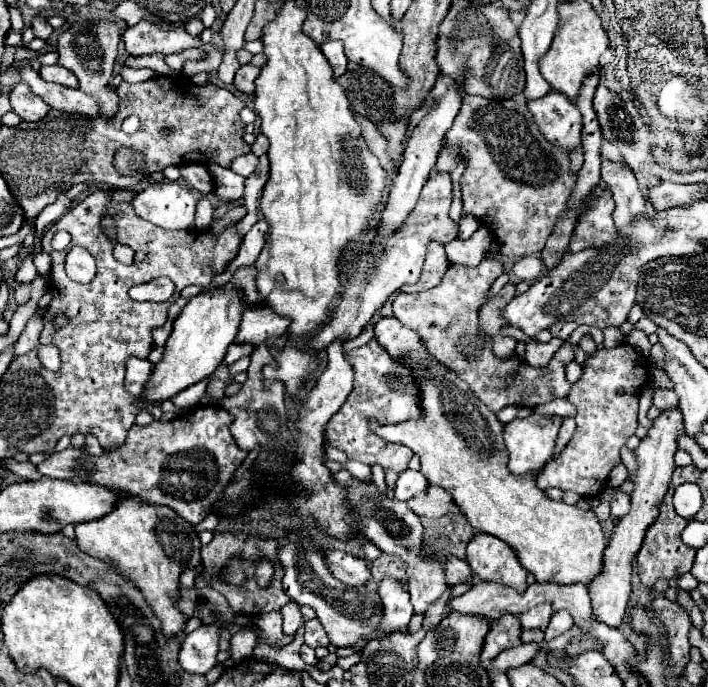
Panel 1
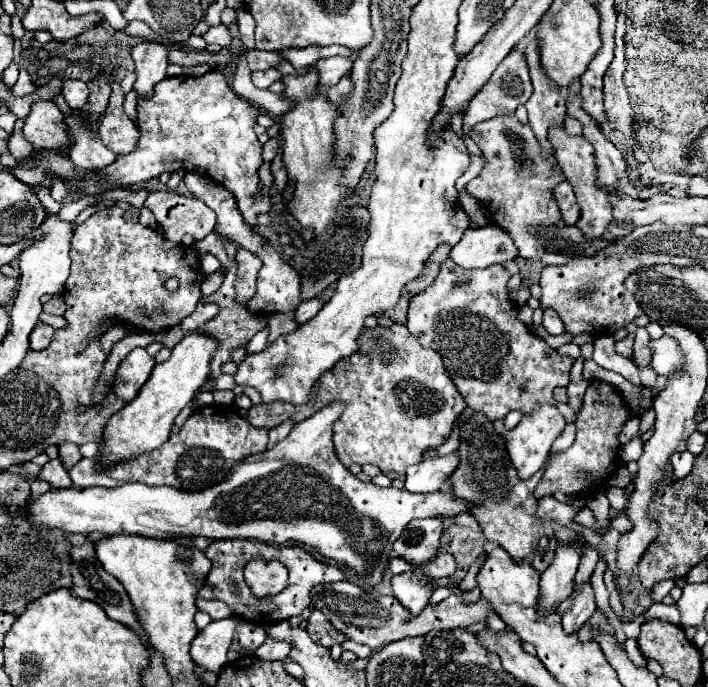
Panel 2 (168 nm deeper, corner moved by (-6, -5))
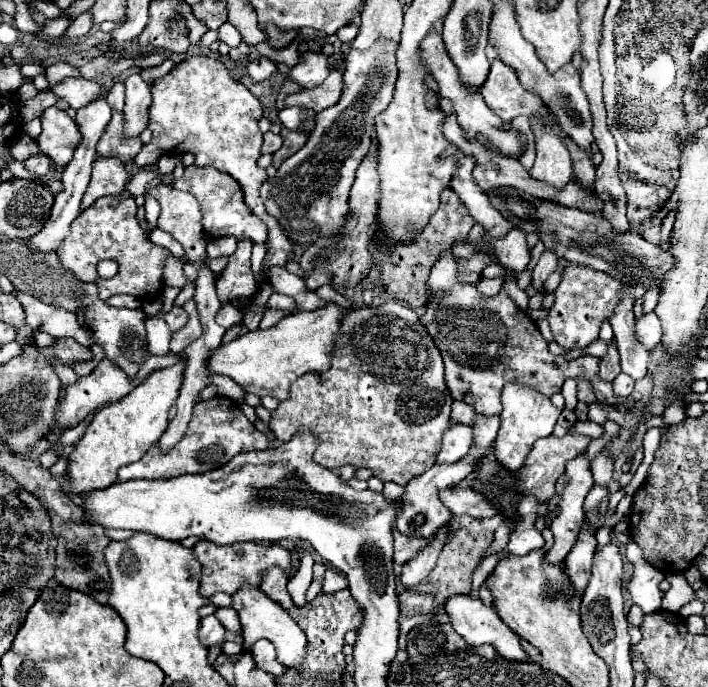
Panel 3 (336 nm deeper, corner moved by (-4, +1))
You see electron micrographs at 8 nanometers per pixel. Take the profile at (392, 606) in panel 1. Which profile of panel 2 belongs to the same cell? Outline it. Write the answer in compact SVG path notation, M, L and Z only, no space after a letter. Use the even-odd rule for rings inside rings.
M402 573L394 575L392 579L392 589L394 597L404 603L406 609L412 611L412 615L418 615L426 605L432 595L432 591L424 591L424 587L434 587L430 581L422 581L414 573Z

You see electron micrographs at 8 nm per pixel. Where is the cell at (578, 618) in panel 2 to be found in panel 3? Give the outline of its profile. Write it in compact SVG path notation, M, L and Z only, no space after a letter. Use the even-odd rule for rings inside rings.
M588 521L582 527L582 533L578 535L578 541L574 549L568 553L564 565L566 565L566 575L570 577L570 583L576 593L584 593L584 589L590 583L590 569L592 569L592 559L594 559L594 549L596 549L596 537L594 531L588 527Z

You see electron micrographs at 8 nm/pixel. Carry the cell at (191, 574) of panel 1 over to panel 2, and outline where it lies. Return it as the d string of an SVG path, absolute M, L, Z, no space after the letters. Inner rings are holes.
M198 597L196 605L198 605L200 611L208 613L212 619L226 619L226 617L232 615L232 611L224 603L220 603L220 601L204 601L204 599Z

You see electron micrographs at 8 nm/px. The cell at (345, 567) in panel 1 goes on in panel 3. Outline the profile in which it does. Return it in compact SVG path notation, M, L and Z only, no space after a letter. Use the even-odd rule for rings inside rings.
M198 541L194 545L194 555L202 563L202 579L200 579L200 595L212 597L222 591L226 595L234 595L244 583L252 587L260 587L262 573L270 567L280 567L288 573L288 577L296 575L296 567L292 565L292 553L280 545L258 545L258 543L232 543L232 545L216 545L212 541Z

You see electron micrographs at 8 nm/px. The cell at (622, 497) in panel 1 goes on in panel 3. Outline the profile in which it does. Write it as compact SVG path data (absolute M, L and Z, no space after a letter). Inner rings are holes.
M600 451L600 455L592 461L592 475L596 485L608 487L612 481L612 461L606 451Z

